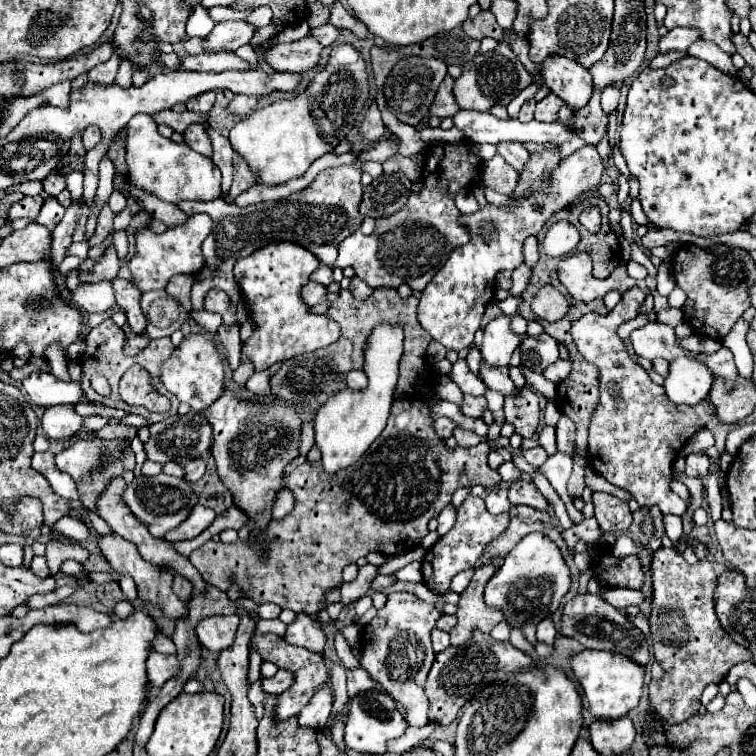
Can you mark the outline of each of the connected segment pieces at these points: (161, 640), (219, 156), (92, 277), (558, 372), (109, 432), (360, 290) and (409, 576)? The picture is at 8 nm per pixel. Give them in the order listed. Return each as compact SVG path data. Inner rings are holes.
M163 635L163 637L157 637L153 645L155 645L155 649L157 649L157 651L161 651L161 653L173 653L173 655L177 653L175 643L173 643L169 637L165 637L165 635Z
M207 126L206 128L207 133L209 134L212 140L213 155L211 159L221 171L222 175L221 189L223 193L226 194L228 193L228 191L225 191L225 189L223 189L223 181L227 181L227 183L231 183L232 185L233 182L232 157L234 151L231 147L228 138L222 136L210 126Z
M107 249L105 255L101 257L101 261L93 269L81 273L81 279L83 281L87 281L87 279L89 281L99 281L99 279L105 279L105 277L117 277L117 271L119 271L117 253L115 253L115 249Z
M559 359L551 367L547 367L547 371L543 371L543 375L553 383L561 383L563 379L567 379L569 371L571 371L571 359L565 359L565 361Z
M107 425L101 431L97 431L99 437L103 439L115 439L115 437L127 437L133 439L137 435L139 427L129 427L129 425Z
M357 275L351 279L351 285L349 285L349 291L351 291L351 295L355 297L355 299L367 299L367 297L371 297L373 295L373 287L369 287L363 279L359 279Z
M418 561L411 562L404 568L396 571L394 575L399 581L409 581L417 583L422 580L422 565Z

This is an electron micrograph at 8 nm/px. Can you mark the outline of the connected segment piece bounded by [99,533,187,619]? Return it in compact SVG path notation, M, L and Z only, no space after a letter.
M111 533L111 535L99 537L99 549L101 549L103 557L111 563L111 567L113 567L119 575L131 575L131 577L135 579L141 601L159 605L171 619L179 619L179 617L183 617L183 615L187 613L187 605L185 605L185 603L173 593L173 589L171 589L171 585L173 585L171 573L169 573L165 567L159 567L159 565L155 565L155 563L145 561L145 559L139 555L135 543L125 541L123 537Z

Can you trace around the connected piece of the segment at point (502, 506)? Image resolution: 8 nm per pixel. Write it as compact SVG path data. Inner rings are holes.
M495 487L485 495L485 505L487 505L489 513L505 513L505 511L509 511L511 503L507 499L507 491L509 491L507 487Z

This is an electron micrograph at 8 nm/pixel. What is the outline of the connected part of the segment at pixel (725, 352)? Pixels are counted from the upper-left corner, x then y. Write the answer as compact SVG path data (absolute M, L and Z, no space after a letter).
M721 347L715 355L695 355L695 359L703 359L715 377L723 377L729 387L733 387L737 379L737 367L733 361L733 353L727 347Z

